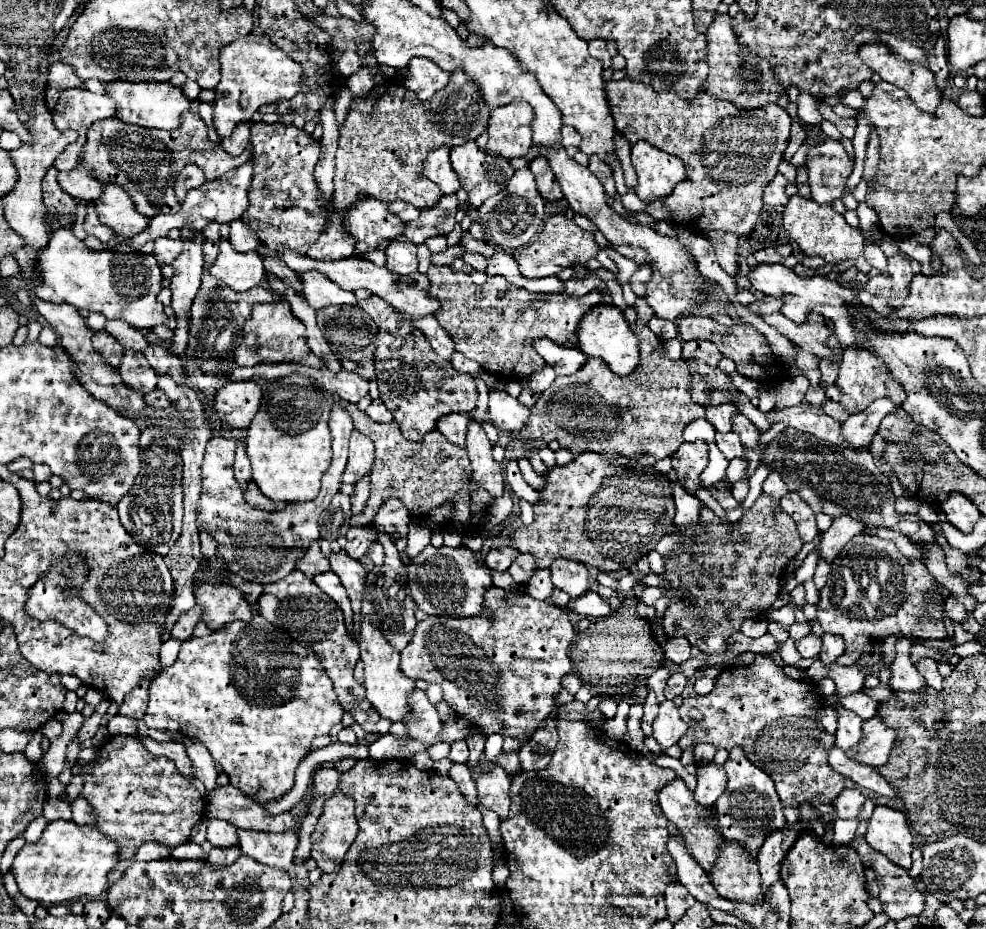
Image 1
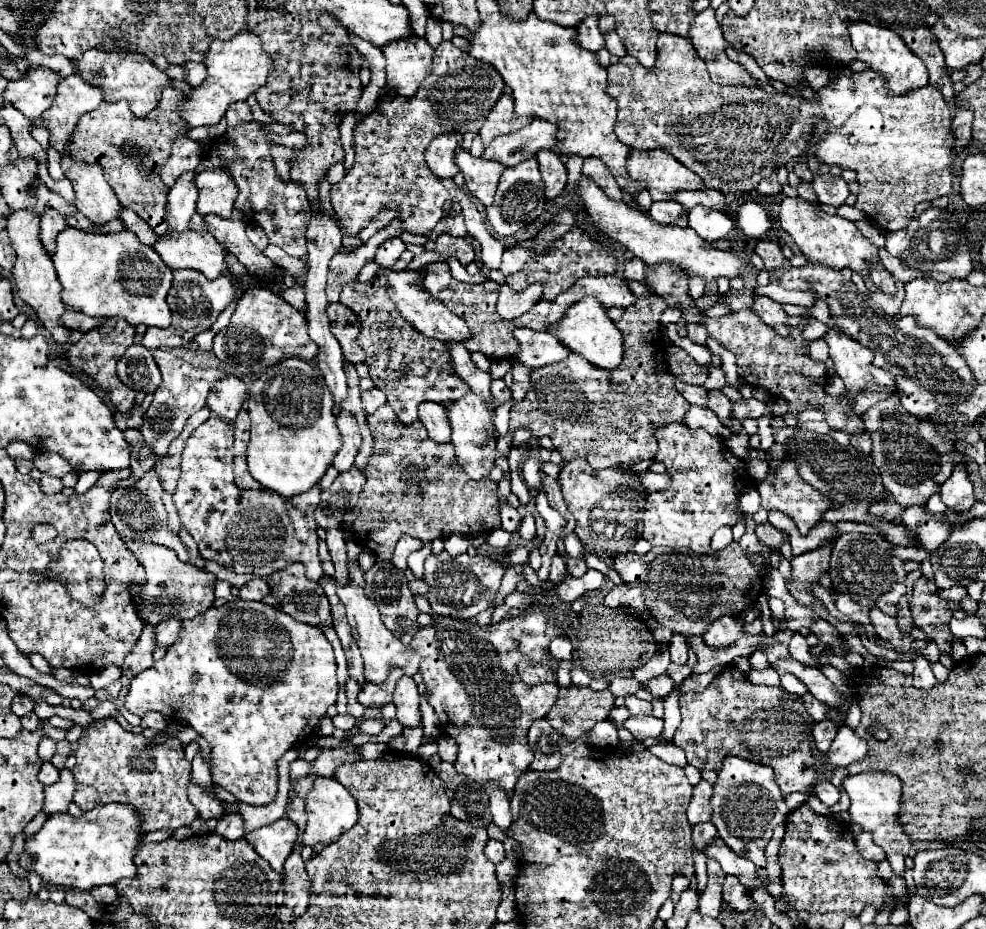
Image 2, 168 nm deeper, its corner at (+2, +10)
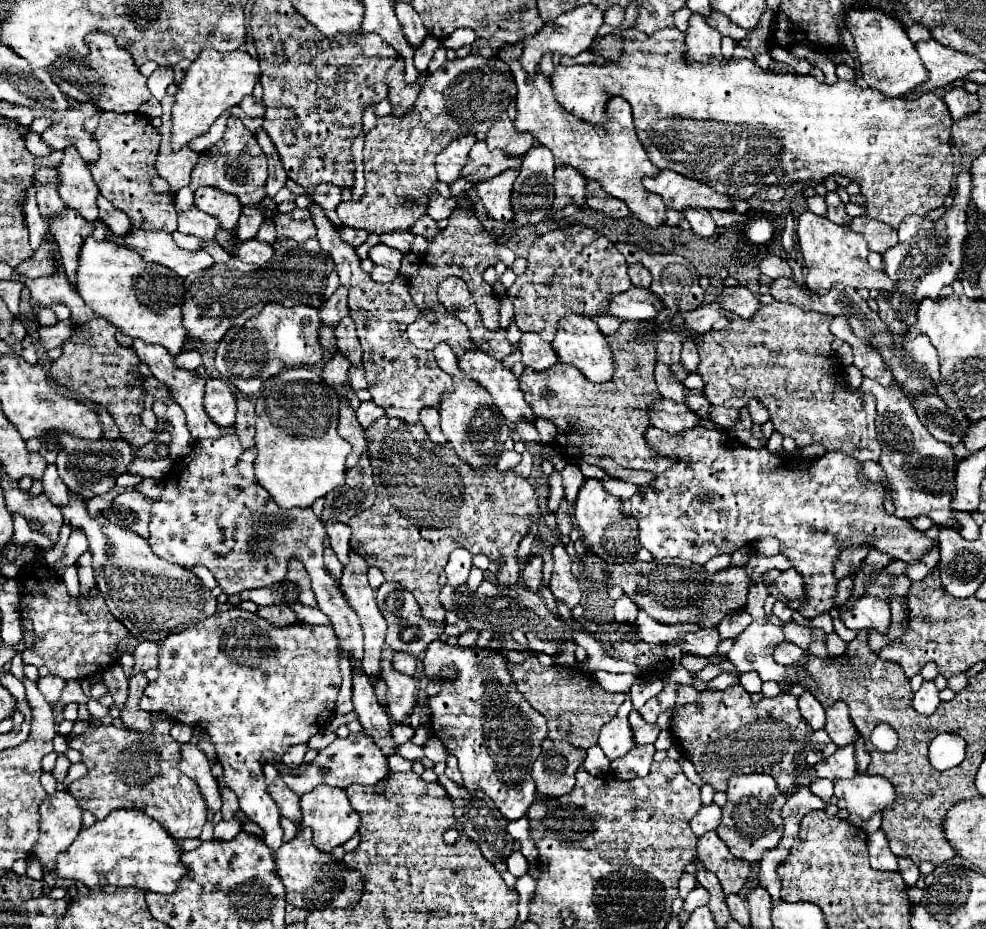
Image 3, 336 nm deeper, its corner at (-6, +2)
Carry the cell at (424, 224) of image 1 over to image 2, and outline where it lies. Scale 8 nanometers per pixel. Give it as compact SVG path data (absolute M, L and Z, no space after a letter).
M394 219L384 229L378 229L366 243L362 243L352 253L334 255L332 263L330 263L330 271L328 271L328 283L326 283L328 301L338 301L342 287L346 283L354 281L366 263L374 261L374 255L376 255L380 243L384 243L390 237L400 237L402 233L406 233L402 219Z

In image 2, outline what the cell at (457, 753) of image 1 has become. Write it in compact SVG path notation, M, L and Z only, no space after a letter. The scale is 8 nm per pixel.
M442 735L436 743L438 743L438 755L442 757L442 761L454 763L456 755L458 755L458 743L456 743L456 739L452 739L448 735Z

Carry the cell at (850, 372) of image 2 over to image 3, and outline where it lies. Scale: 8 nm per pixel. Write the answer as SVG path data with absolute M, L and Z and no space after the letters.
M864 379L860 385L860 393L872 393L878 403L876 417L876 435L882 447L880 465L886 473L886 479L892 487L892 503L896 507L896 517L916 517L926 515L936 525L944 523L948 527L958 527L958 521L952 515L950 501L956 495L954 485L954 453L948 443L940 443L932 439L920 419L916 419L916 411L908 403L908 397L900 387L882 387L872 379Z

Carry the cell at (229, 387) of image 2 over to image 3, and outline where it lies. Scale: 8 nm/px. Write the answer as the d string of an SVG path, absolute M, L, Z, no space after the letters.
M208 379L204 385L204 411L218 427L232 427L236 421L236 397L222 379Z

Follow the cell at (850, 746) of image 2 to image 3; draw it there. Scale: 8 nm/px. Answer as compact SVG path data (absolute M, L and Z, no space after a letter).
M846 745L838 749L828 759L822 759L814 765L816 775L822 779L836 781L840 777L852 777L856 773L856 759L854 759L854 745Z

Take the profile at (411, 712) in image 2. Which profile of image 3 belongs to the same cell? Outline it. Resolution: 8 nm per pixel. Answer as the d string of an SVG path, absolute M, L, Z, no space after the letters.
M384 645L380 655L380 679L386 683L386 709L394 721L402 723L416 705L416 679L396 671L392 667L392 655L394 649L390 645Z

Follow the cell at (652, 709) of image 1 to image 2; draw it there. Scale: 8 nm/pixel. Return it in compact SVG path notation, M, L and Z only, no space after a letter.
M630 695L624 705L630 709L632 715L642 715L642 713L644 715L650 715L652 713L652 703L650 701L642 701L642 699L634 697L634 695Z

